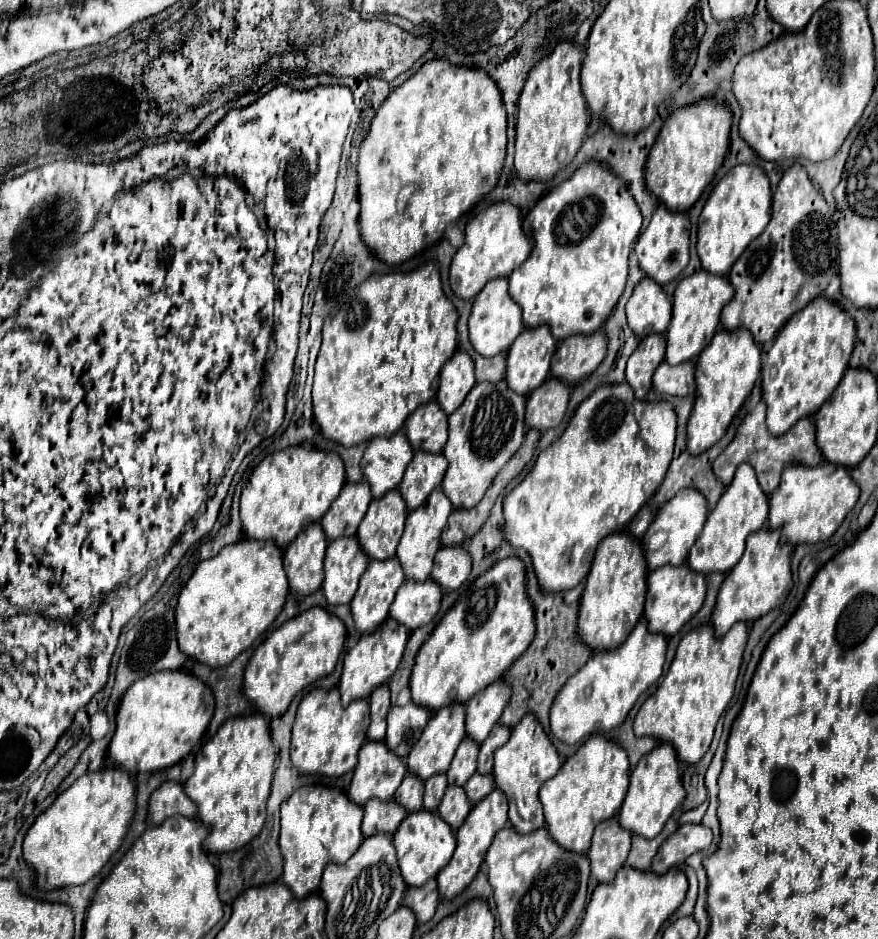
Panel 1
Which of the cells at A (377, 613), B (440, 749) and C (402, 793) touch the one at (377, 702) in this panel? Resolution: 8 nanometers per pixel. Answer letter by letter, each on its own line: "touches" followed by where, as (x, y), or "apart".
A: apart
B: apart
C: apart

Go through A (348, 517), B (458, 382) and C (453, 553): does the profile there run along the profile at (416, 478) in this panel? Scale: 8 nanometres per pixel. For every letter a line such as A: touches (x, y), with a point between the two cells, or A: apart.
A: apart
B: apart
C: apart

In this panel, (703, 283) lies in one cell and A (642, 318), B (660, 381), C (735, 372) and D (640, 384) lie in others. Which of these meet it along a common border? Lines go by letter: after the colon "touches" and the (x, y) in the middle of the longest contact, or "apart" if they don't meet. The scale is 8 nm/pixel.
A: touches (671, 316)
B: touches (679, 363)
C: touches (708, 344)
D: touches (665, 347)

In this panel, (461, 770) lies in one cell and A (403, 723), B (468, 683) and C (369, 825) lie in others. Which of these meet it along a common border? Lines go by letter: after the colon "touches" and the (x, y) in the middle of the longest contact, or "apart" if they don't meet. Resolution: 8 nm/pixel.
A: apart
B: apart
C: apart

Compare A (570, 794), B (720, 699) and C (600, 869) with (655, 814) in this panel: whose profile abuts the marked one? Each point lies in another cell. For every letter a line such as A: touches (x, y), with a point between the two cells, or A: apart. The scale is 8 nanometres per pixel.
A: touches (626, 793)
B: touches (673, 748)
C: touches (623, 826)

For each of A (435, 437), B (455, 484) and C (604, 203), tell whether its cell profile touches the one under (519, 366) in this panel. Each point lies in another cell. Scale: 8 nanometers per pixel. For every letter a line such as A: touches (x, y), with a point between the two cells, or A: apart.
A: apart
B: touches (513, 389)
C: touches (548, 327)

